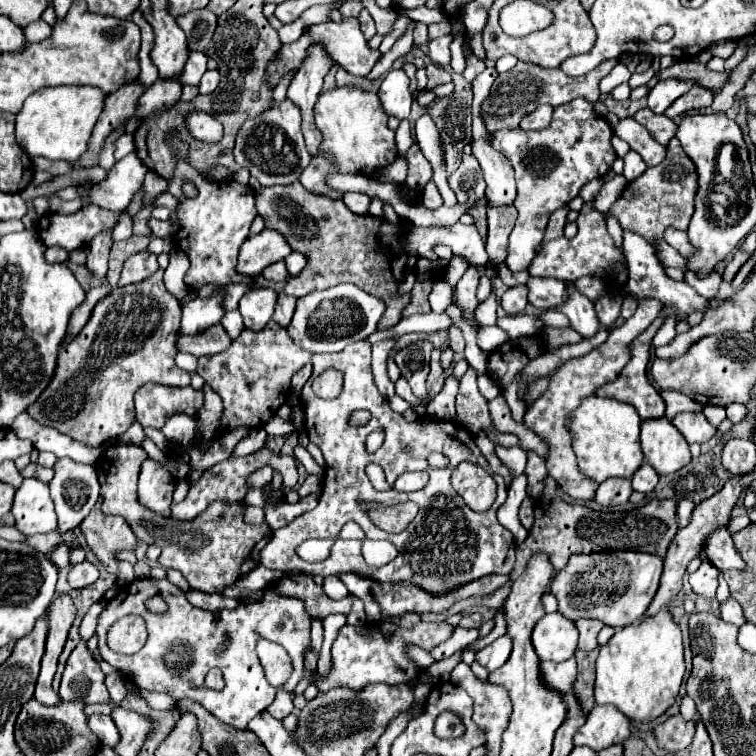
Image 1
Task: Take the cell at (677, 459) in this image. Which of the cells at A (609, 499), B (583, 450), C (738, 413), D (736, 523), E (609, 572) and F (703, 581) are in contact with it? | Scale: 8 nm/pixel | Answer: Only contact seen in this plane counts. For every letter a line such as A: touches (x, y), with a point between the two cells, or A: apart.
A: apart
B: touches (639, 441)
C: apart
D: apart
E: apart
F: apart

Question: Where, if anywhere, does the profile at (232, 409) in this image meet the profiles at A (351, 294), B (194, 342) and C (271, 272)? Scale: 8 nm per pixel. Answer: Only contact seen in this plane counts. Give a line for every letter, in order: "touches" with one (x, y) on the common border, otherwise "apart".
A: touches (297, 344)
B: touches (217, 352)
C: apart

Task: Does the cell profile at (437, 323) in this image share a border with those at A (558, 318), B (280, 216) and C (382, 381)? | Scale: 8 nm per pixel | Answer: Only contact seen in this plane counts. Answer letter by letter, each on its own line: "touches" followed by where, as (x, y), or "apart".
A: apart
B: touches (391, 326)
C: touches (384, 340)

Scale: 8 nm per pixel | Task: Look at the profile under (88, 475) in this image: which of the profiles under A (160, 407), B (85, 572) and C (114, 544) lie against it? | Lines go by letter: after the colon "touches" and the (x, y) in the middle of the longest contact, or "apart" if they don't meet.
A: apart
B: apart
C: touches (88, 513)

